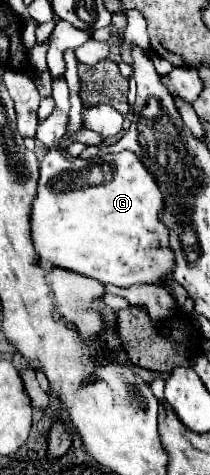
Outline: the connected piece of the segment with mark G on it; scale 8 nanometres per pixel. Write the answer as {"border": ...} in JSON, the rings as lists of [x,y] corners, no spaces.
{"border":[[[64,77],[54,81],[52,99],[56,103],[54,111],[46,121],[38,123],[36,131],[36,139],[44,141],[44,145],[50,145],[50,151],[40,163],[38,193],[30,213],[30,233],[38,255],[38,265],[48,271],[56,267],[68,269],[118,287],[148,283],[162,285],[162,281],[174,271],[176,265],[174,253],[168,247],[168,229],[158,221],[158,215],[164,211],[164,201],[154,177],[148,173],[142,161],[130,151],[108,155],[108,161],[86,161],[78,157],[74,159],[66,151],[58,149],[58,143],[66,132],[70,111],[70,95]]]}

